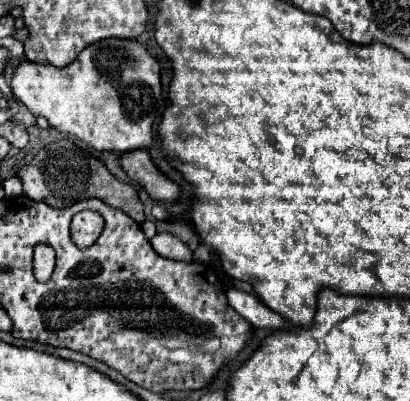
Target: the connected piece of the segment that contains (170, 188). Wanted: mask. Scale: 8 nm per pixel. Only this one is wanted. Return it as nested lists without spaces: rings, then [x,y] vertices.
[[[147,150],[129,152],[129,156],[119,156],[119,164],[133,182],[137,182],[139,186],[143,186],[147,190],[147,194],[153,200],[159,200],[159,202],[175,202],[177,200],[177,194],[179,194],[177,184],[167,180],[155,168]]]

